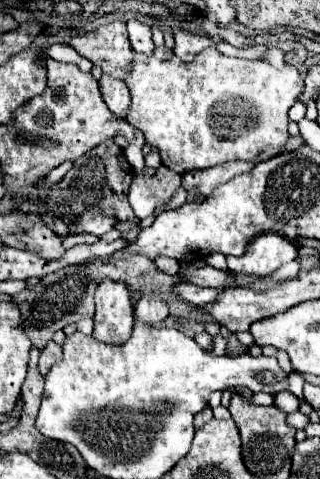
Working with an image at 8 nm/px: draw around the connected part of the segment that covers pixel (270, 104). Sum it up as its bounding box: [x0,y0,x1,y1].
[127,47,303,171]

